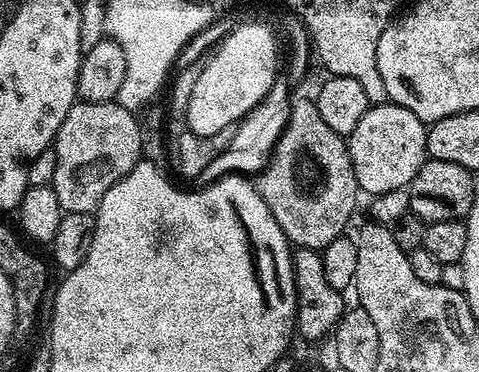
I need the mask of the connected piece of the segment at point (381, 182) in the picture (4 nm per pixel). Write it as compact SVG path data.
M394 103L371 105L361 115L361 123L353 127L347 141L347 150L353 163L355 181L364 194L378 195L406 189L417 171L428 160L428 126L413 111Z

